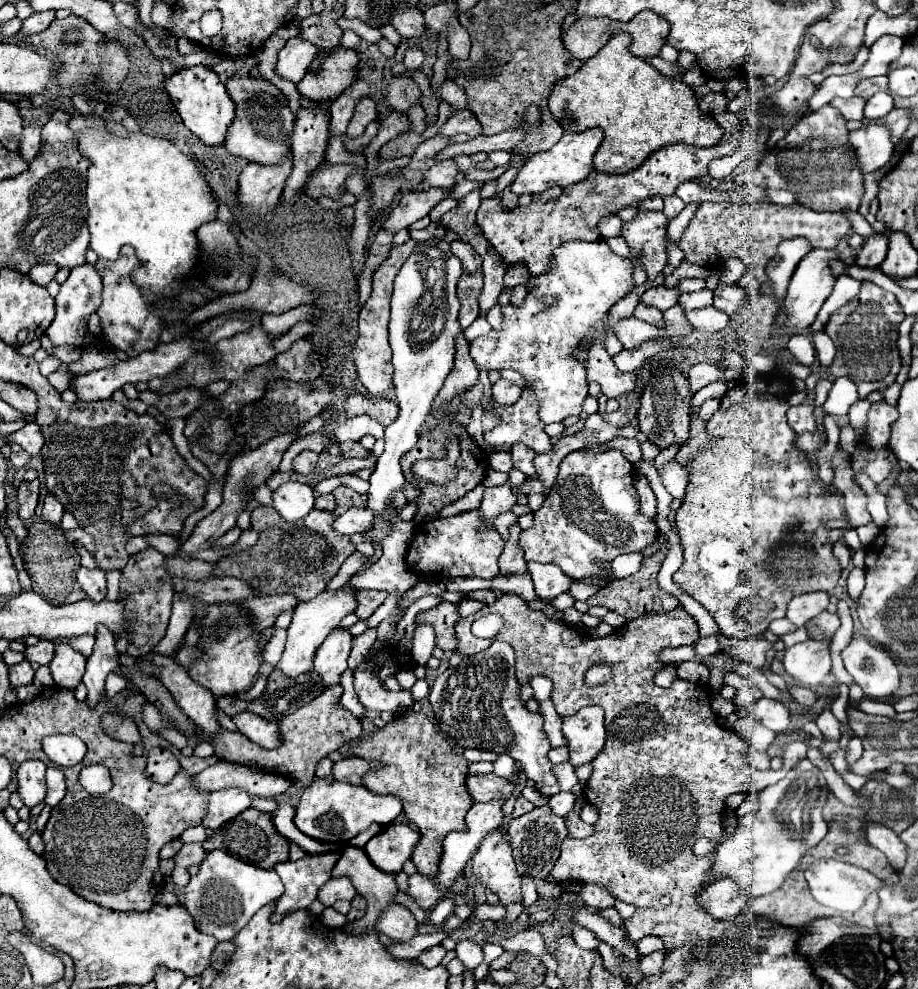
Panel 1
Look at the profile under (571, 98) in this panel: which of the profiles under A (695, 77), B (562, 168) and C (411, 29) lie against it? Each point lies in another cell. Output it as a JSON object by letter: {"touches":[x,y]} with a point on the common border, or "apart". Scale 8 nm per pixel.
{"A":{"touches":[686,83]},"B":{"touches":[599,144]},"C":"apart"}

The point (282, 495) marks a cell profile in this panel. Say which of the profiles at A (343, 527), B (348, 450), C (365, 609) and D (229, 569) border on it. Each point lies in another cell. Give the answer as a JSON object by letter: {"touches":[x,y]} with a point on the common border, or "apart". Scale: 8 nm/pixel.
{"A":"apart","B":"apart","C":"apart","D":{"touches":[290,520]}}

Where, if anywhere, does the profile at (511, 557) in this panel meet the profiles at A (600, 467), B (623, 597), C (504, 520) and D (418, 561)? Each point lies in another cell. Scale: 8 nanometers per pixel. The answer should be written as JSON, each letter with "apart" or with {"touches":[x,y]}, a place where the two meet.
{"A":{"touches":[520,547]},"B":"apart","C":{"touches":[509,531]},"D":{"touches":[499,558]}}

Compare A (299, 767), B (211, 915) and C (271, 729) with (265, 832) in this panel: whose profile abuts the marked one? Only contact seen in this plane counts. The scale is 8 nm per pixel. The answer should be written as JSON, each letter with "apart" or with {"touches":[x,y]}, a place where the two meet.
{"A":"apart","B":{"touches":[240,859]},"C":"apart"}

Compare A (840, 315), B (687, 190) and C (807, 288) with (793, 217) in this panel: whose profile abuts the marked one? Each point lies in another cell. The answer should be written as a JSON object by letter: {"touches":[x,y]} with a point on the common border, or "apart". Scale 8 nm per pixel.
{"A":"apart","B":{"touches":[711,201]},"C":{"touches":[823,248]}}

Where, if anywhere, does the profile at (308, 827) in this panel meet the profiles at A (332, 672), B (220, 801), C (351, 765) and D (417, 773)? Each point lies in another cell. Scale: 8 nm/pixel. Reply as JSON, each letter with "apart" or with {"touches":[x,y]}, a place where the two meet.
{"A":"apart","B":"apart","C":{"touches":[346,782]},"D":{"touches":[385,794]}}

